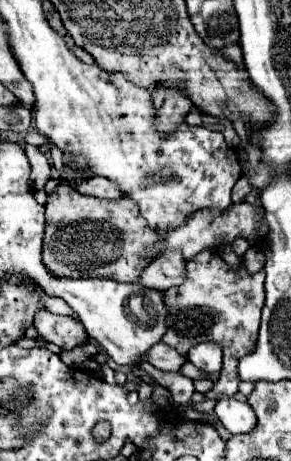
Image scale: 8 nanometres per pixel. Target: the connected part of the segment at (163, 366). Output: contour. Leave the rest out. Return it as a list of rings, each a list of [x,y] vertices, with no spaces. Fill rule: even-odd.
[[[155,344],[147,354],[143,354],[143,360],[153,364],[155,368],[163,372],[177,372],[181,366],[188,361],[187,356],[179,354],[177,350],[165,346],[165,344]]]

